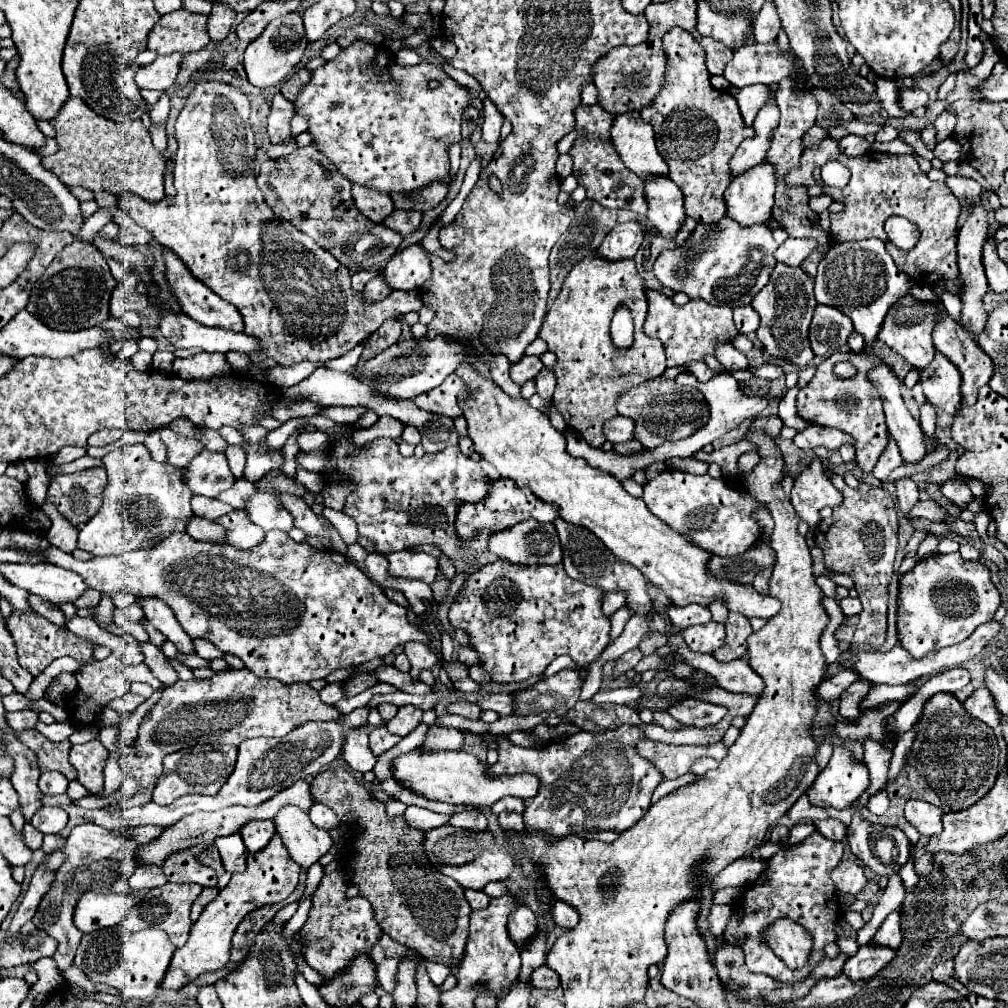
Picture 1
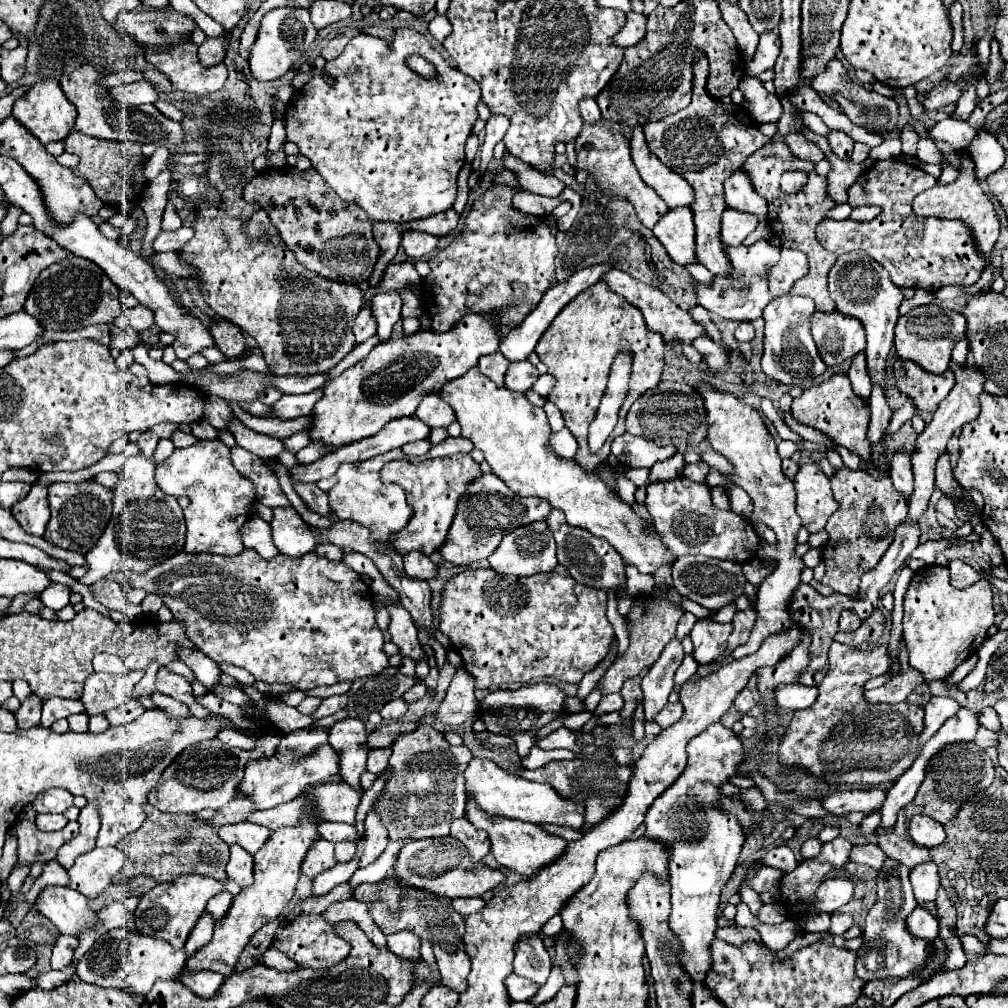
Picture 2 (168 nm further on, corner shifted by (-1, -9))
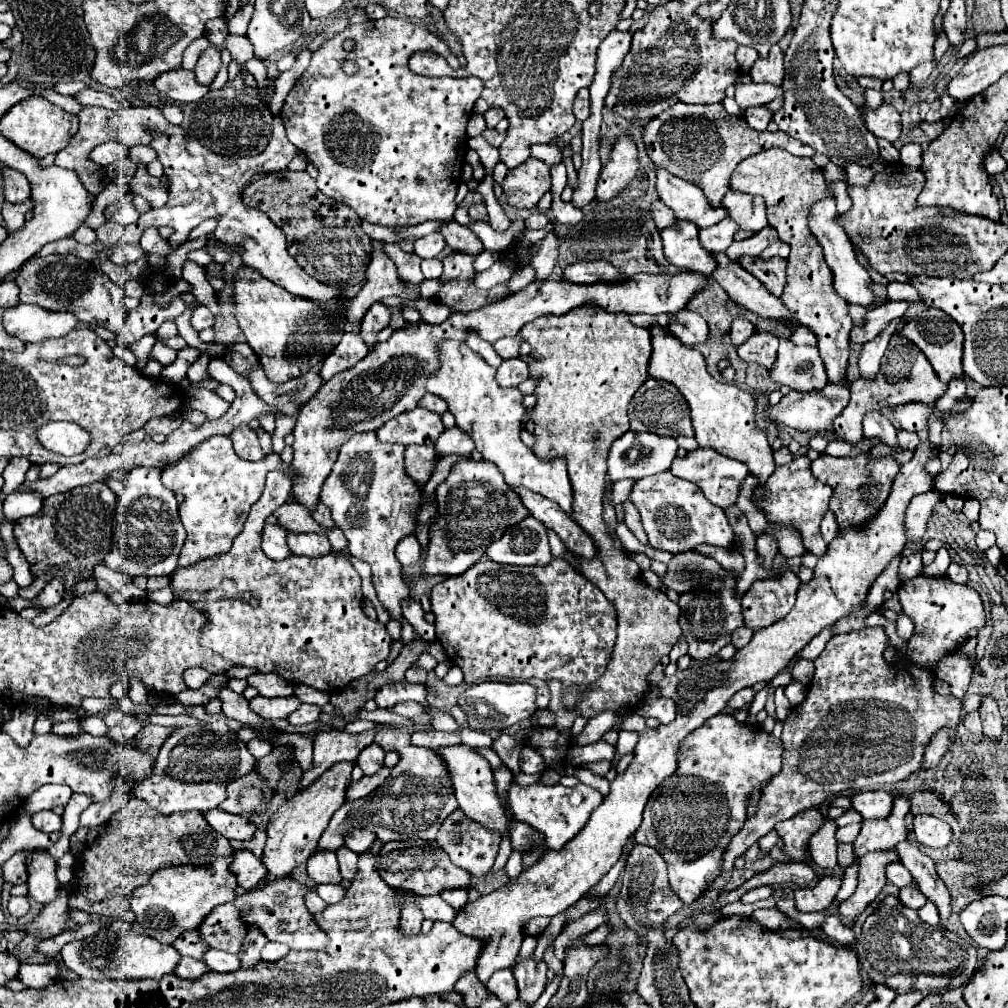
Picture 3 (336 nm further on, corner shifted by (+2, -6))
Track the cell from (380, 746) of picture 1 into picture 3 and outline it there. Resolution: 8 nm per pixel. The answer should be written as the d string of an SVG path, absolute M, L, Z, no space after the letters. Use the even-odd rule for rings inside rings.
M371 743L357 757L357 765L361 767L361 771L365 775L373 775L373 773L377 773L383 767L383 757L385 757L385 751L377 743Z

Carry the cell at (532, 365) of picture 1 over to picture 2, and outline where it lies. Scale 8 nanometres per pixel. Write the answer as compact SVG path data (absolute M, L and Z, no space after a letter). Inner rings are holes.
M528 360L524 362L512 362L506 372L506 388L514 392L526 392L532 388L532 384L538 380L538 370Z

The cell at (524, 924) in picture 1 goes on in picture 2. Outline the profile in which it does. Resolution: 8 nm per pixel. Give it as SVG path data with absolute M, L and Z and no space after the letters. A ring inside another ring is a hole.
M540 934L522 936L514 944L514 952L516 952L514 974L524 976L536 984L544 984L548 980L550 970L552 970L552 962L550 962L550 956L544 948Z

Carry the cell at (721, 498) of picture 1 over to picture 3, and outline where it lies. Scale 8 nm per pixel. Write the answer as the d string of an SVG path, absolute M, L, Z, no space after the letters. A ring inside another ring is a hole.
M671 471L635 481L629 493L629 501L637 507L643 529L649 537L649 545L653 549L675 555L693 549L699 543L711 543L719 547L729 547L733 543L733 529L725 517L725 511L713 505L695 483L675 477Z

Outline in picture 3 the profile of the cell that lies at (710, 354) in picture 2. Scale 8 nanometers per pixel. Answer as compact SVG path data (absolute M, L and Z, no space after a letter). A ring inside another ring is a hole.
M683 309L673 315L673 319L669 321L669 331L687 347L705 343L709 335L709 327L705 319L689 309Z

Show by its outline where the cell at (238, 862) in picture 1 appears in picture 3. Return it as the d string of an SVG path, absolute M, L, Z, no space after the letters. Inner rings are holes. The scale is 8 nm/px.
M235 851L235 859L231 863L233 873L243 889L255 889L267 877L267 867L251 853L251 851Z

